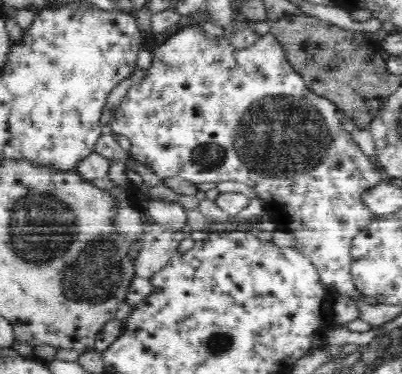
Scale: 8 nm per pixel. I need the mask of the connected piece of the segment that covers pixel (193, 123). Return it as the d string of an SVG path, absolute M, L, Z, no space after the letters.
M185 26L168 37L164 43L160 44L153 51L152 66L146 70L144 80L140 83L132 84L126 96L111 112L112 116L108 123L110 128L115 134L126 136L130 141L129 152L140 164L144 164L146 168L150 168L160 178L182 176L184 180L194 182L194 184L228 182L228 180L244 182L250 188L254 188L257 196L265 202L269 214L267 218L274 222L274 224L277 224L281 230L290 231L294 234L294 238L296 238L295 247L316 267L322 283L335 296L346 296L353 301L360 301L361 295L364 296L363 293L356 291L356 287L353 284L353 277L350 273L351 242L362 227L366 227L367 224L371 223L373 218L376 218L361 201L361 194L381 183L384 179L383 175L376 169L374 163L370 161L370 157L362 153L358 145L354 143L351 133L342 129L339 108L331 100L312 92L312 89L307 87L303 76L300 76L300 73L297 73L288 63L288 59L286 59L286 55L284 54L284 47L280 45L274 35L266 33L258 39L258 42L254 42L252 46L244 48L244 50L236 50L224 35L208 37L204 33L202 26Z

